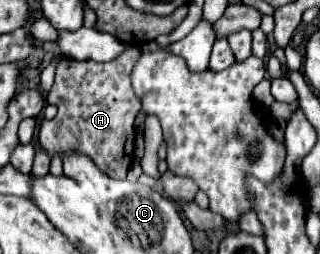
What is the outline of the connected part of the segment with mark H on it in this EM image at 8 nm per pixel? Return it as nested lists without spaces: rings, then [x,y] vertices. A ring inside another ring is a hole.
[[[128,47],[124,53],[120,53],[116,59],[100,63],[100,61],[78,61],[72,57],[64,57],[58,55],[56,57],[56,79],[52,89],[48,91],[48,103],[54,103],[58,107],[58,113],[52,121],[44,121],[40,125],[40,145],[46,153],[50,155],[62,155],[68,149],[80,151],[88,157],[92,157],[92,161],[98,165],[98,169],[102,173],[106,173],[112,179],[126,179],[128,167],[134,159],[134,139],[136,139],[136,129],[134,129],[134,119],[142,109],[142,101],[138,99],[138,95],[132,89],[130,83],[130,73],[134,69],[134,65],[138,63],[142,51],[138,47]]]

